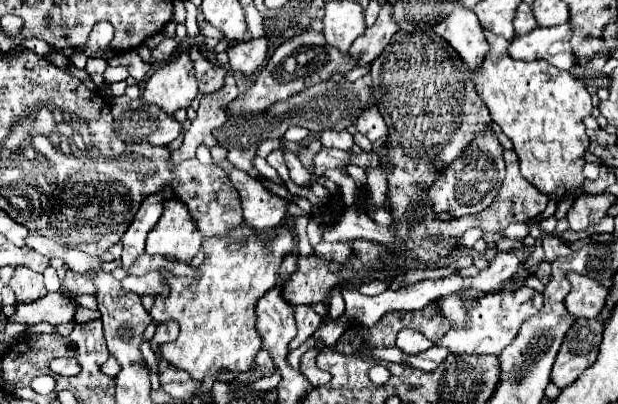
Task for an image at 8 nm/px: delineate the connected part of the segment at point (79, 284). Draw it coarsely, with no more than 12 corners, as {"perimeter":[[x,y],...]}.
{"perimeter":[[66,271],[64,285],[74,293],[96,295],[92,275]]}

